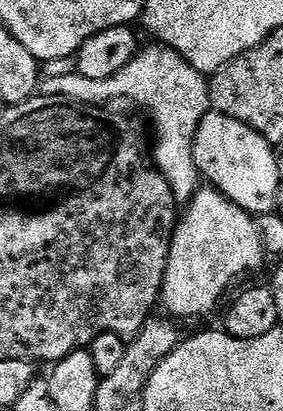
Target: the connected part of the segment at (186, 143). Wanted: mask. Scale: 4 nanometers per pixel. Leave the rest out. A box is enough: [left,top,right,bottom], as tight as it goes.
[38,45,210,200]

